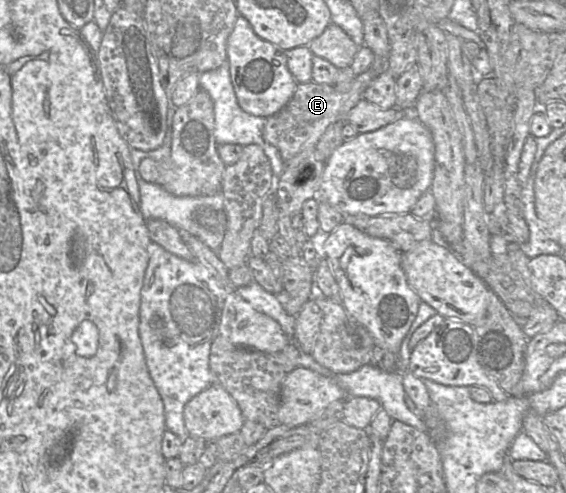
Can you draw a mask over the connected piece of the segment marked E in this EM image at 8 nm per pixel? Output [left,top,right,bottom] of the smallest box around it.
[264,58,387,161]

